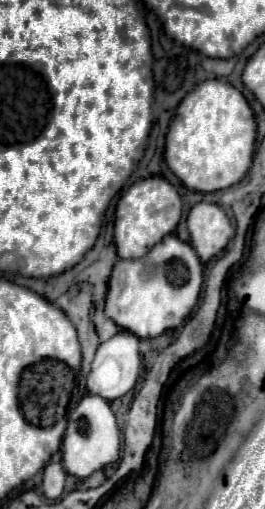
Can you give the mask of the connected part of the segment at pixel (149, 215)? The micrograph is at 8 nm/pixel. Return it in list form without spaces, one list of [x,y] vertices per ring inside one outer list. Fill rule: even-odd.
[[[151,176],[137,180],[117,202],[115,210],[115,246],[119,258],[133,260],[149,252],[151,246],[161,242],[171,234],[181,218],[181,196],[179,192],[161,176]]]

